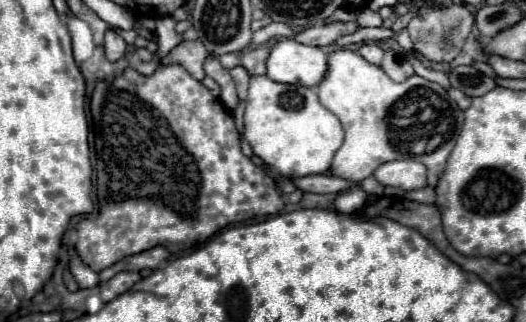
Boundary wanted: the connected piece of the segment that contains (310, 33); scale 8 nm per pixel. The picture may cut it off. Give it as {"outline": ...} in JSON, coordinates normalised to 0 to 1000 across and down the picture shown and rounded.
{"outline":[[[660,65],[660,71],[625,71],[625,78],[610,78],[610,84],[584,84],[576,90],[576,102],[565,102],[565,127],[580,134],[580,140],[625,140],[633,127],[641,127],[652,109],[667,109],[683,90],[683,78],[675,65]]]}

